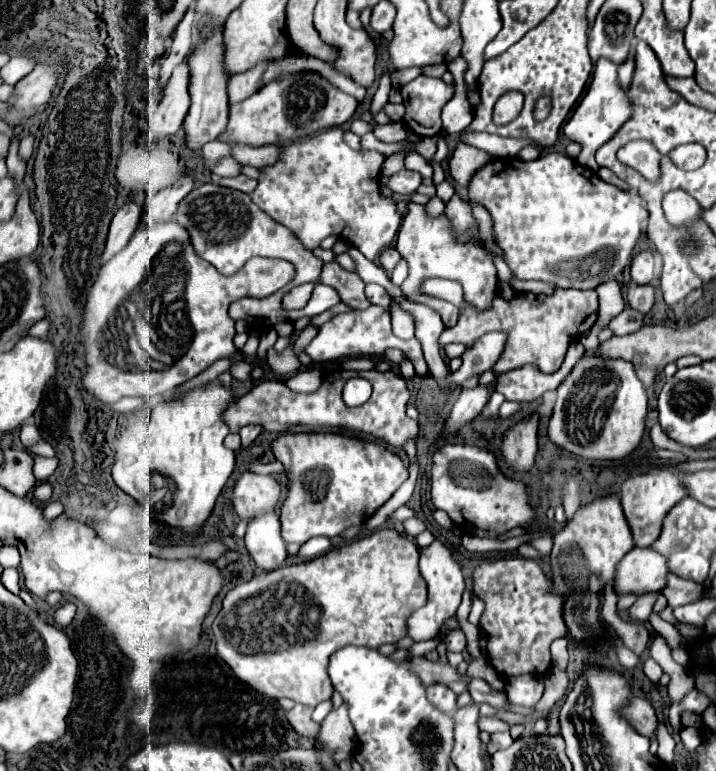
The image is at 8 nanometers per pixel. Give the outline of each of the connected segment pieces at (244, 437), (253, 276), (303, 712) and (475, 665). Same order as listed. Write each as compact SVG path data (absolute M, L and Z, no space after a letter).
M248 424L248 426L244 426L244 428L240 428L240 440L242 440L242 448L248 448L254 440L256 440L256 436L262 432L262 426L258 426L258 424Z
M140 224L128 246L100 268L86 296L80 324L86 348L86 392L104 404L114 404L124 396L160 396L172 392L216 360L236 352L232 342L236 334L234 320L228 316L228 306L234 300L244 296L266 298L286 286L292 276L292 264L272 258L252 258L236 274L224 276L212 264L196 256L188 232L180 224Z
M296 704L292 710L288 710L286 718L288 718L290 726L296 730L296 734L300 734L300 736L314 738L320 730L320 724L312 720L312 708L310 706Z
M466 656L466 658L468 658L468 674L470 674L470 678L482 678L496 692L506 692L502 676L496 670L492 670L492 666L486 660L476 660L472 656Z

